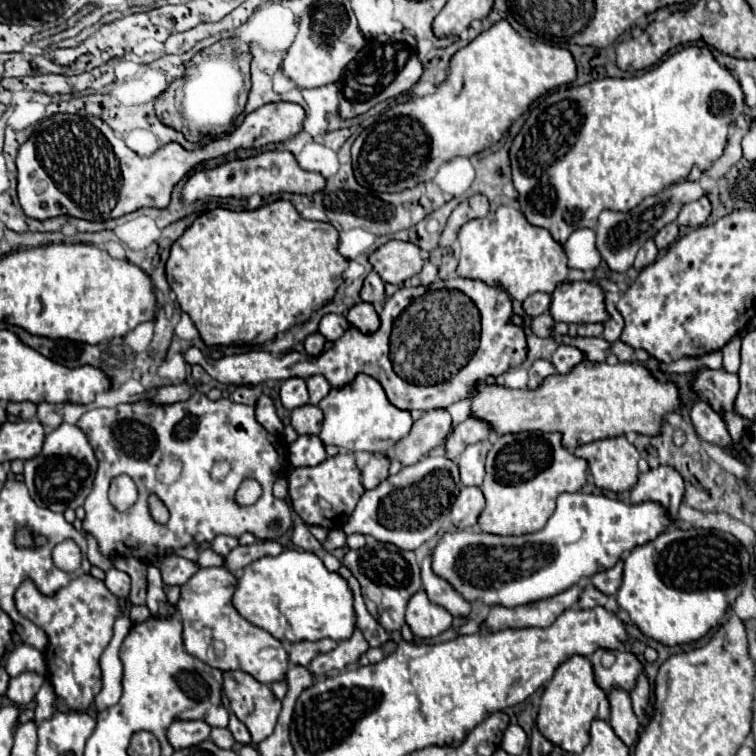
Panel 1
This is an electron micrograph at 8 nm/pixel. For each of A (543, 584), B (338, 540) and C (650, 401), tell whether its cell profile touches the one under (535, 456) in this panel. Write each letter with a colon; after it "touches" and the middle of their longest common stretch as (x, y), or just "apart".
A: touches (532, 531)
B: apart
C: touches (539, 431)

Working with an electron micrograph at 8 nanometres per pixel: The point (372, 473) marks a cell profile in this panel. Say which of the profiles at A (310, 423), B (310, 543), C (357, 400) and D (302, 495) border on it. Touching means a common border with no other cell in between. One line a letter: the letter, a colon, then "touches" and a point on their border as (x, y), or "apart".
A: apart
B: apart
C: touches (379, 452)
D: touches (361, 480)

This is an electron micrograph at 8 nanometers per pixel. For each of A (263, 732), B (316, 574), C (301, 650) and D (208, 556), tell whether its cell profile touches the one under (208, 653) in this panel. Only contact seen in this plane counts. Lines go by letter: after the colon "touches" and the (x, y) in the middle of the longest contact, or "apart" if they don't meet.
A: touches (249, 675)
B: touches (249, 621)
C: touches (287, 655)
D: touches (212, 566)

